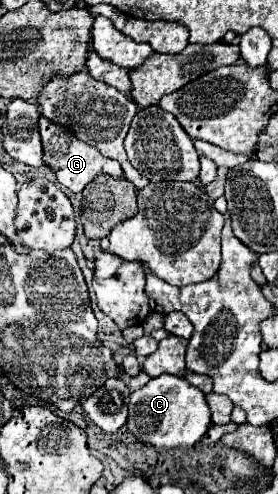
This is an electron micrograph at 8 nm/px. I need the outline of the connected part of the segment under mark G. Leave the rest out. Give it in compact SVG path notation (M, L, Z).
M44 116L40 118L38 126L40 126L40 136L42 136L44 162L46 162L46 166L50 166L54 170L56 180L64 188L68 188L70 192L74 192L74 194L82 192L98 174L108 174L112 178L122 178L122 168L118 166L118 162L104 158L102 154L98 154L98 150L94 150L88 144L80 142L78 138L74 138L74 134L70 134L70 130L64 130L64 126L52 124Z

